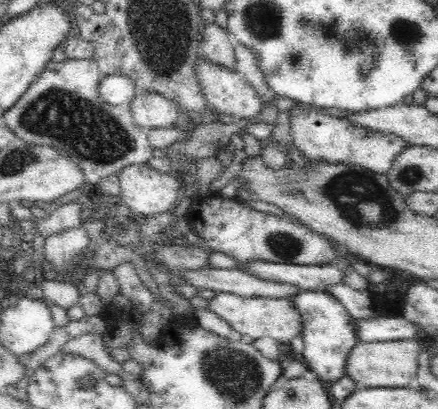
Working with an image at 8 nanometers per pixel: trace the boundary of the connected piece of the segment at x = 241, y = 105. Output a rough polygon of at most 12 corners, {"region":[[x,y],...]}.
{"region":[[199,57],[203,95],[216,114],[256,121],[265,101],[236,71]]}

